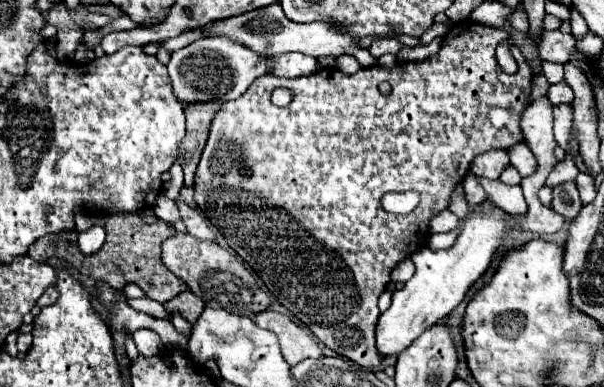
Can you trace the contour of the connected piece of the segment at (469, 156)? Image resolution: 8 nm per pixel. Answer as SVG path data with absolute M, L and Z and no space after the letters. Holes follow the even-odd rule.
M460 21L454 27L450 27L450 31L446 33L442 47L436 55L424 59L424 61L400 61L394 67L386 69L380 65L374 67L366 67L356 71L354 75L342 75L338 69L324 69L306 77L296 77L296 79L282 79L282 77L274 77L274 75L266 75L266 77L258 77L248 91L230 103L224 103L224 107L216 113L212 127L210 127L210 137L208 143L204 147L202 159L198 163L196 169L196 183L194 183L194 199L198 203L198 207L202 209L202 213L210 219L210 223L214 227L218 227L226 239L226 243L258 273L258 277L264 281L264 285L268 287L268 291L292 313L296 315L304 325L310 327L310 331L332 351L336 351L338 355L358 363L364 369L372 369L378 367L382 357L376 349L376 339L374 339L374 329L380 317L378 311L378 297L380 293L386 289L388 281L390 281L390 271L410 253L414 253L418 249L420 243L420 235L422 235L422 245L428 241L428 223L432 219L434 213L440 213L448 207L450 203L450 193L452 189L462 183L462 179L466 177L466 173L470 171L470 163L476 155L486 153L490 149L510 149L518 143L524 141L522 129L520 129L520 115L522 111L528 107L528 95L532 89L532 67L526 63L522 51L512 45L510 53L514 55L516 63L518 63L518 71L514 75L508 75L502 71L502 67L496 61L496 45L500 41L508 41L510 33L504 29L494 29L494 27L486 27L480 25L476 21ZM380 81L388 81L392 87L390 95L382 95L378 91ZM276 87L286 87L292 91L294 99L288 107L276 107L270 101L270 95ZM220 143L228 143L228 151L232 147L230 153L220 157ZM386 191L418 191L422 195L420 205L408 213L408 215L394 215L394 213L386 213L380 205L380 197Z

